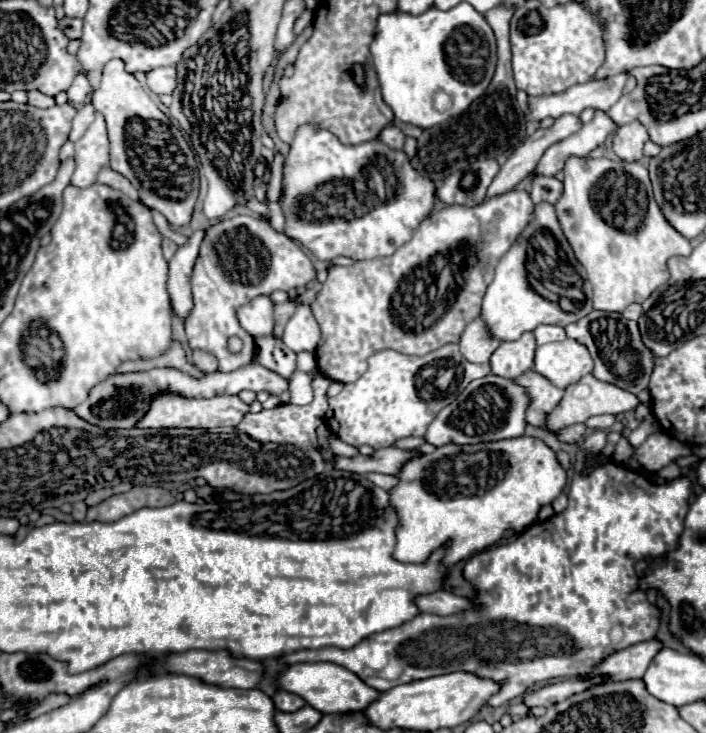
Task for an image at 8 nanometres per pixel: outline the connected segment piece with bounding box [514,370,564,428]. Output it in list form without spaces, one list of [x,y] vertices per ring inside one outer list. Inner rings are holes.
[[[534,370],[524,372],[514,382],[522,386],[526,390],[526,396],[530,398],[530,404],[526,410],[526,422],[536,428],[542,428],[546,414],[552,412],[552,408],[560,402],[564,390],[554,386],[550,380],[546,380],[542,374]]]

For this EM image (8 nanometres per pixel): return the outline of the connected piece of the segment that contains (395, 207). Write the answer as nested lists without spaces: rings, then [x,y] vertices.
[[[304,124],[298,128],[282,174],[282,212],[286,218],[284,234],[304,248],[308,248],[318,260],[330,262],[336,256],[352,260],[376,260],[396,254],[420,226],[424,218],[434,210],[436,184],[424,178],[412,168],[404,150],[394,150],[382,140],[370,140],[358,146],[344,146],[332,132],[318,128],[316,124]]]

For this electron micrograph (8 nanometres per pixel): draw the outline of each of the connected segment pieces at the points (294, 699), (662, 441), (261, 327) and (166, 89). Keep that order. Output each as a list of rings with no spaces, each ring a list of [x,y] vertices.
[[[278,690],[272,700],[274,700],[274,706],[278,710],[282,710],[282,712],[296,712],[296,710],[300,710],[306,704],[300,696],[294,696],[294,694],[284,692],[284,690]]]
[[[664,432],[650,434],[644,444],[634,448],[634,458],[648,472],[658,472],[666,464],[674,462],[680,456],[688,456],[688,454],[690,454],[690,446],[678,442],[676,438]]]
[[[258,296],[252,302],[244,304],[238,308],[238,322],[240,326],[252,336],[252,338],[260,338],[260,336],[270,336],[272,328],[274,328],[274,320],[272,320],[272,302],[268,296]]]
[[[156,68],[154,72],[146,74],[146,82],[148,88],[158,96],[172,94],[176,88],[176,68]]]

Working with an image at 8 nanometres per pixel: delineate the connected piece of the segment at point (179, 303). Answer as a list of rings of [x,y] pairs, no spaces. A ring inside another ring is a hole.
[[[196,230],[184,246],[176,250],[176,254],[170,260],[170,278],[168,278],[168,292],[172,300],[172,308],[178,316],[186,318],[186,312],[192,308],[192,296],[190,296],[190,274],[194,268],[194,262],[198,258],[198,248],[204,240],[204,230]]]

